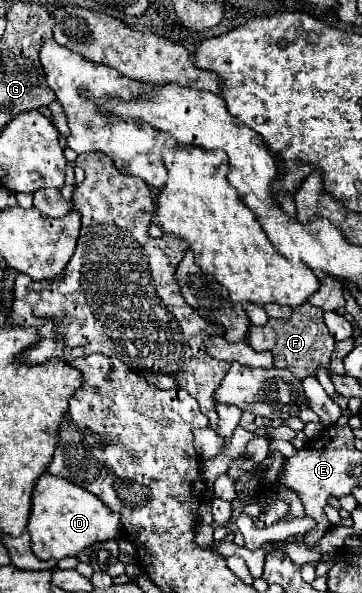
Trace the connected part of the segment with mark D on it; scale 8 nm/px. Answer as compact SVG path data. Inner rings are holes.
M42 474L36 480L32 492L32 510L28 518L28 532L30 548L40 560L62 560L66 556L76 556L92 542L118 540L124 536L118 514L110 512L94 494L52 474Z

